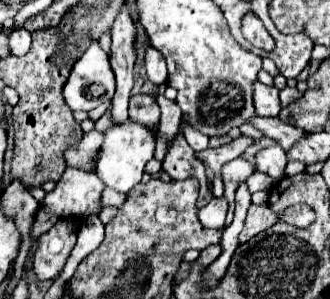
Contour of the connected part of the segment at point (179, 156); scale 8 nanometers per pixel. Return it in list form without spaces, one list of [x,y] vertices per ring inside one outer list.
[[[177,132],[169,142],[167,142],[167,154],[163,160],[163,172],[167,172],[173,180],[185,180],[189,176],[195,176],[199,180],[199,197],[197,207],[205,206],[213,194],[208,189],[207,172],[203,162],[195,156],[195,150],[187,144],[185,136]]]

